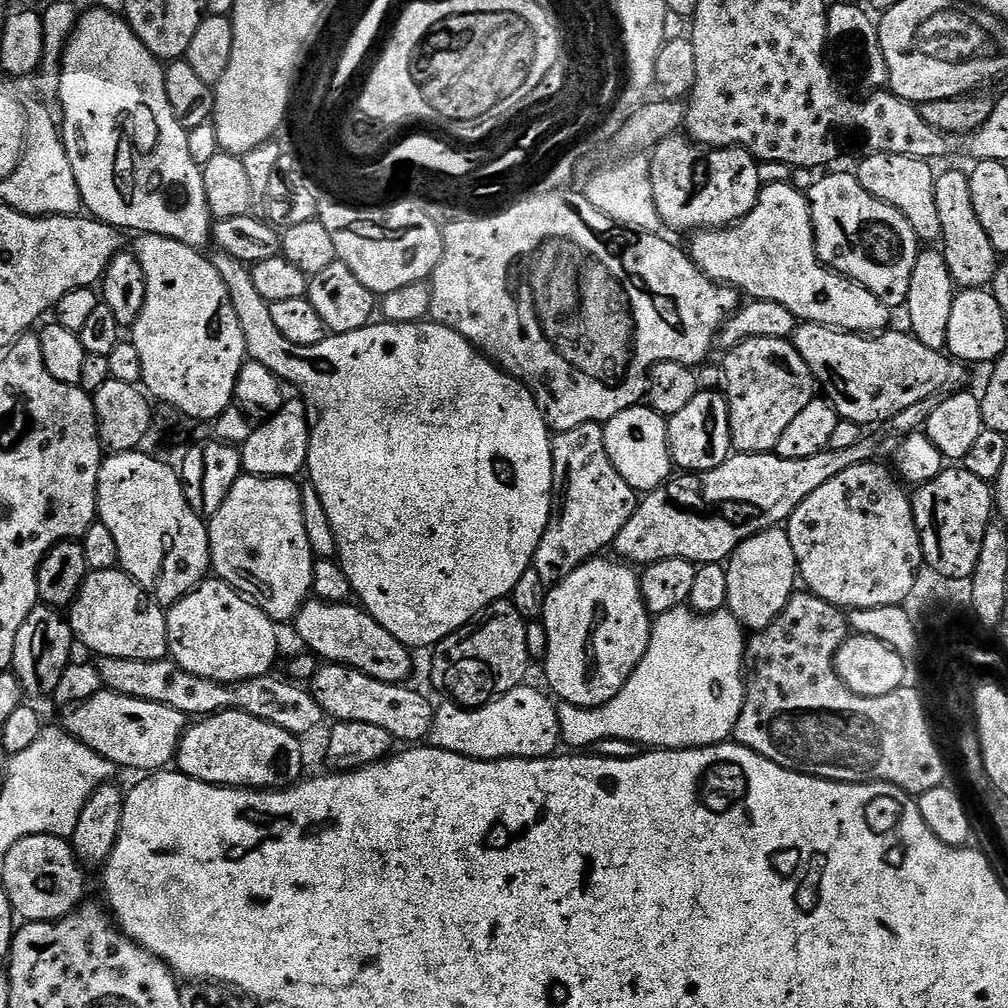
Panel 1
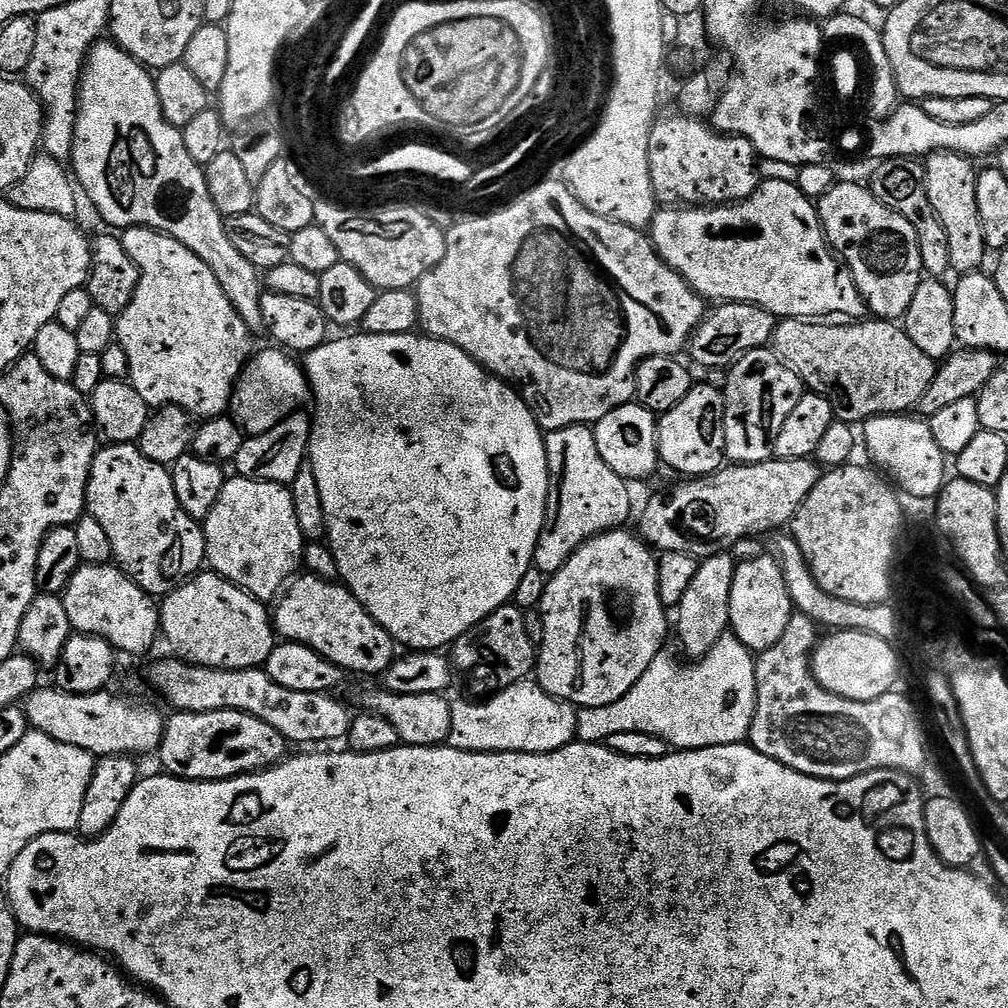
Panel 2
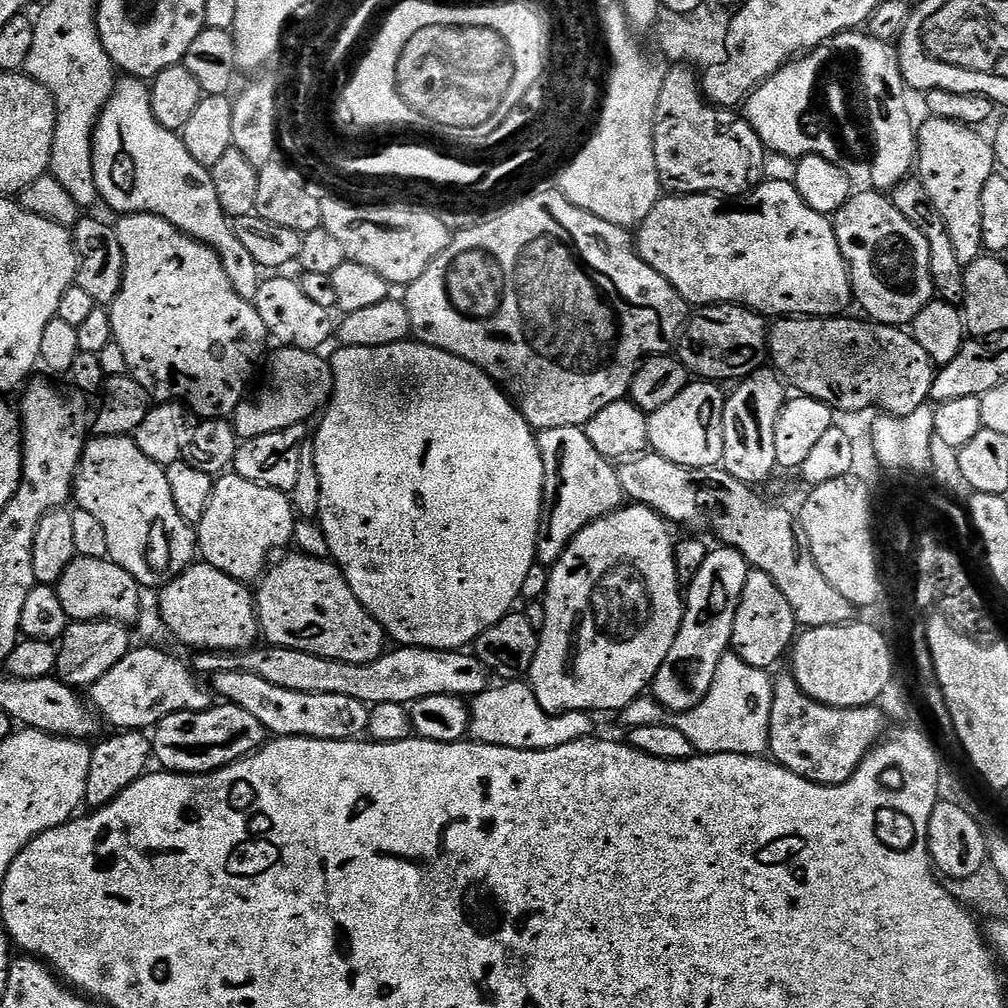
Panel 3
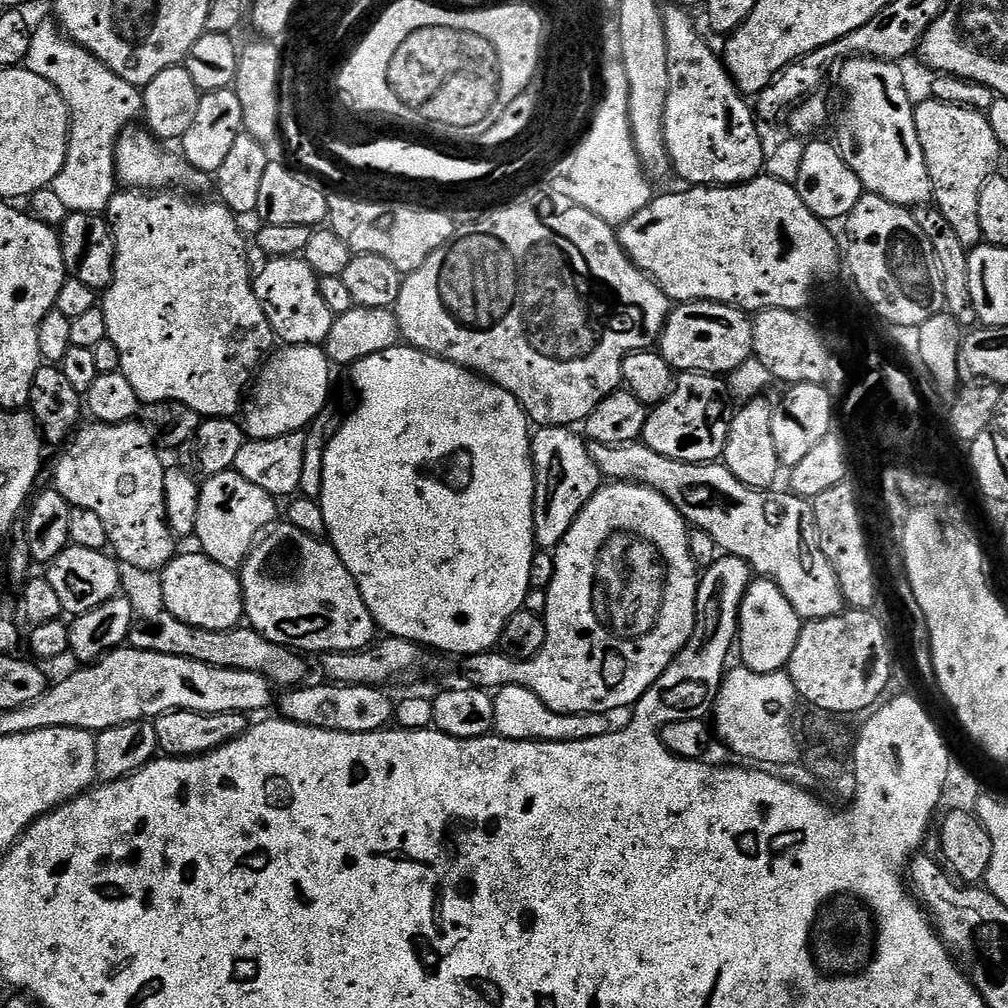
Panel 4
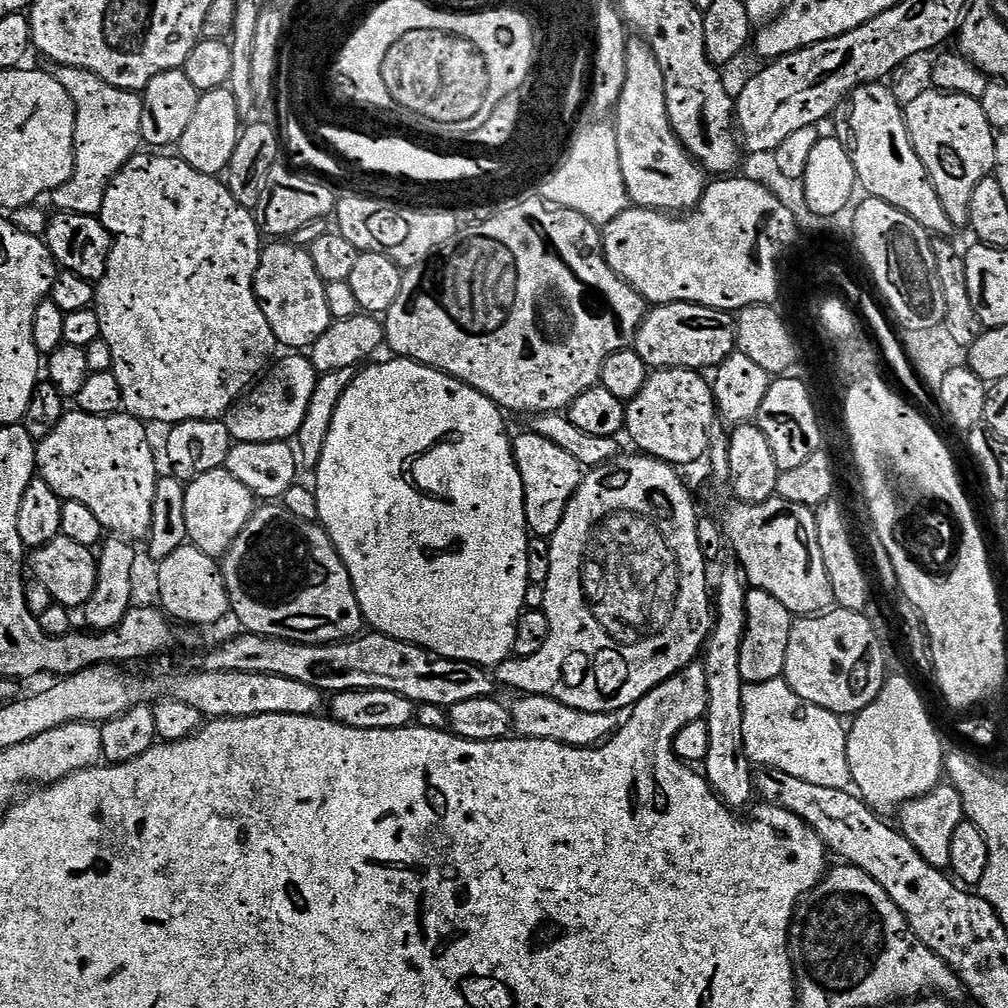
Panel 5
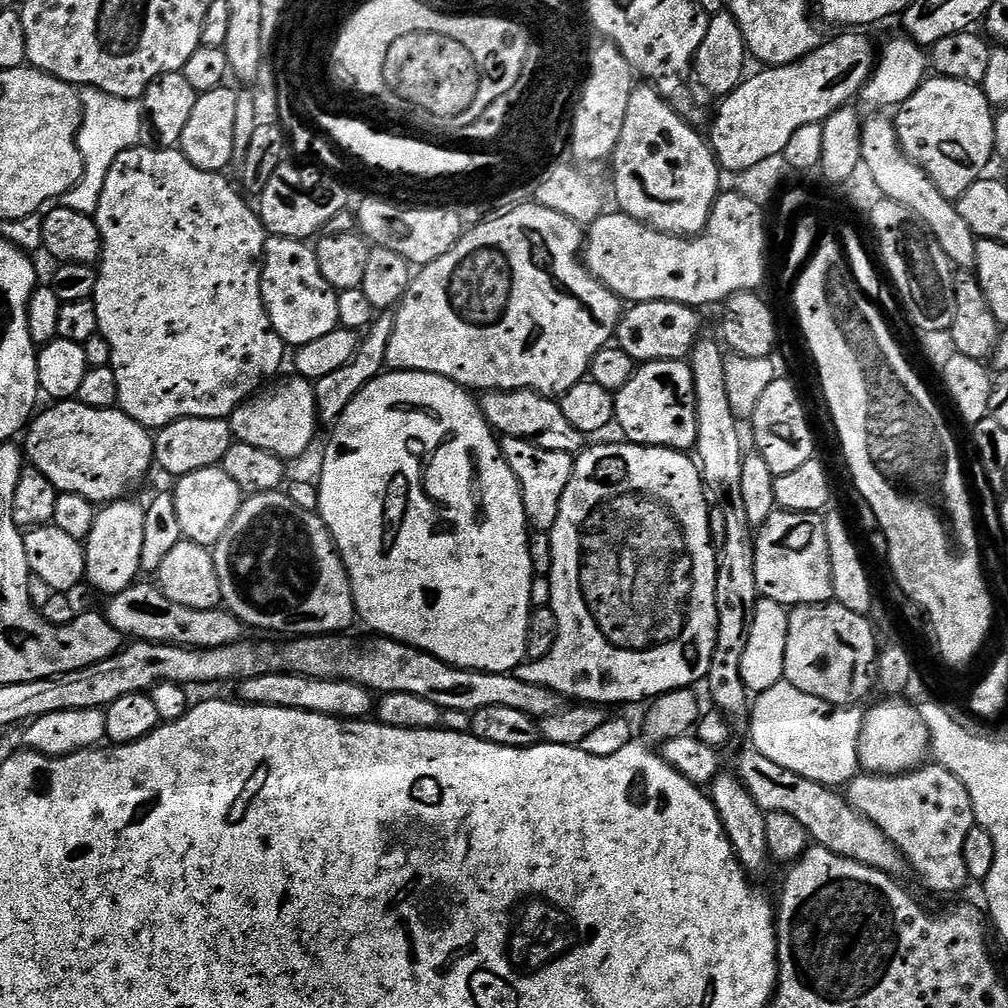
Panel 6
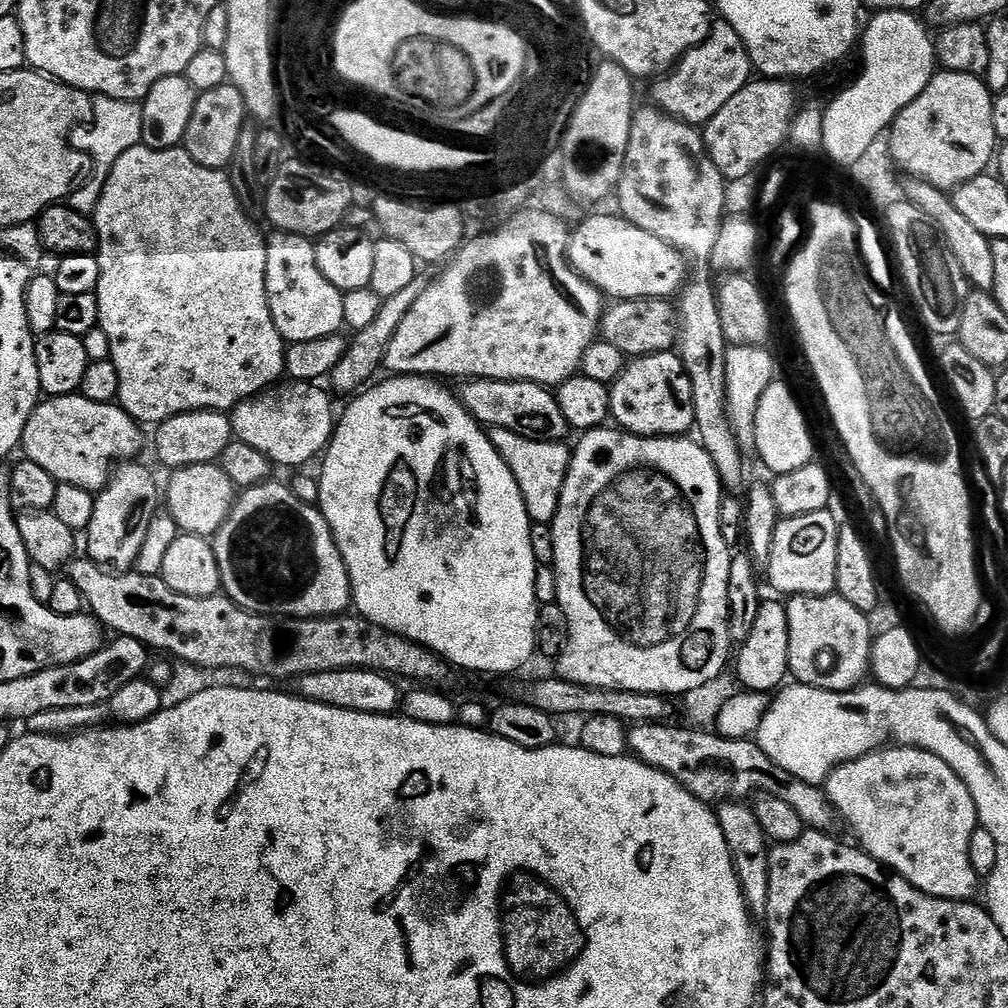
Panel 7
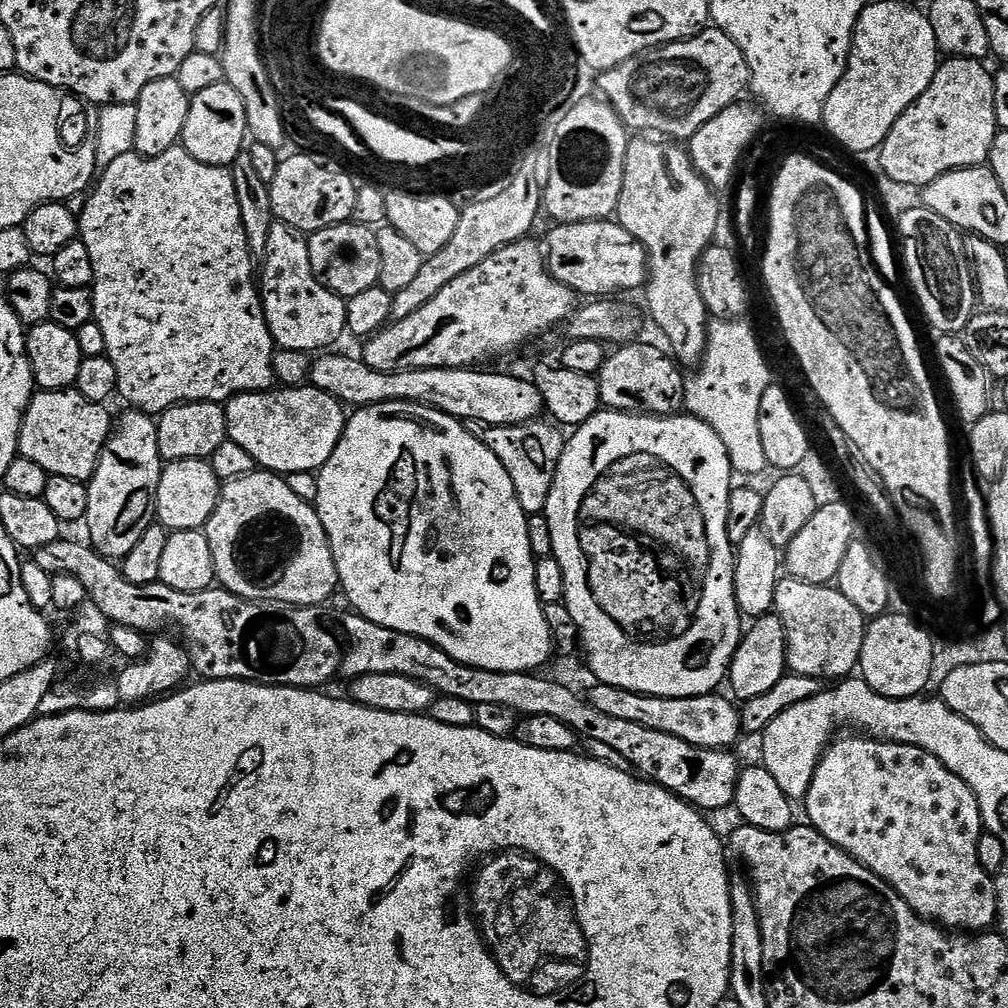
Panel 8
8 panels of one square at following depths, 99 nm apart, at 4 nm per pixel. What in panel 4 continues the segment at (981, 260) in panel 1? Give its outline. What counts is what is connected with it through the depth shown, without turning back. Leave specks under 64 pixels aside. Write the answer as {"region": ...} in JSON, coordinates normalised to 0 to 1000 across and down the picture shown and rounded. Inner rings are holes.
{"region":[[[918,97],[908,104],[911,141],[915,145],[921,176],[925,179],[925,192],[928,205],[933,207],[935,216],[942,220],[954,244],[958,247],[969,245],[974,239],[974,223],[970,220],[970,192],[974,185],[989,170],[994,148],[982,121],[975,111],[964,107],[942,105],[934,99]]]}

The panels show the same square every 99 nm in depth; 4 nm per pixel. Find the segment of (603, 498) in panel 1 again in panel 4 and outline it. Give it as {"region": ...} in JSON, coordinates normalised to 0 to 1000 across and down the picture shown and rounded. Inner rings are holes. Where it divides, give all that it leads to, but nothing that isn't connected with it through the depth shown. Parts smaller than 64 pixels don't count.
{"region":[[[566,424],[531,426],[528,433],[528,461],[532,464],[532,497],[530,498],[530,530],[533,541],[550,546],[573,514],[581,498],[597,482],[597,473],[589,454],[585,454],[578,432],[570,433]]]}

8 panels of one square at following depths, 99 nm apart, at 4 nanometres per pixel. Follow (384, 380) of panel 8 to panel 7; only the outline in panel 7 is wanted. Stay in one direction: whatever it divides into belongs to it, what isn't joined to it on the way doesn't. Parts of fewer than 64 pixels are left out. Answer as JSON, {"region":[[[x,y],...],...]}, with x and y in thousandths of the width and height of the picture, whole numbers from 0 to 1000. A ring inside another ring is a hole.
{"region":[[[465,376],[460,385],[458,400],[460,406],[467,411],[477,422],[485,426],[497,425],[506,427],[515,433],[521,433],[527,437],[554,437],[559,438],[560,432],[565,429],[562,415],[554,403],[551,392],[539,381],[527,381],[524,377],[470,377]]]}

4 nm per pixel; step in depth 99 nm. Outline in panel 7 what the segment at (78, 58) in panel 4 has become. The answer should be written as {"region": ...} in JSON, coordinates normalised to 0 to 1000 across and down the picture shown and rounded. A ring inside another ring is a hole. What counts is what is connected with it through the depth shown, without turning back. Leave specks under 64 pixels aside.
{"region":[[[95,95],[93,101],[95,112],[91,115],[91,132],[88,133],[85,144],[85,150],[91,156],[93,174],[82,187],[72,190],[65,199],[67,205],[74,210],[84,212],[94,211],[99,189],[103,187],[103,179],[109,173],[113,161],[117,161],[117,157],[125,153],[125,149],[136,146],[141,140],[141,109],[136,100]]]}

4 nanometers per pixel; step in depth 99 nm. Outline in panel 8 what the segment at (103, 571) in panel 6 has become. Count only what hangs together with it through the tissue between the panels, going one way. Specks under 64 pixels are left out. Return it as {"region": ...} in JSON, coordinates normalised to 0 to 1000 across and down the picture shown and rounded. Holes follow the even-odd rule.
{"region":[[[123,407],[113,417],[110,436],[103,441],[87,482],[87,532],[100,552],[119,558],[152,519],[155,487],[164,457],[159,454],[155,417],[146,409]]]}

